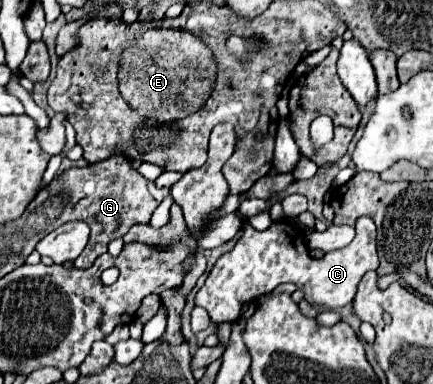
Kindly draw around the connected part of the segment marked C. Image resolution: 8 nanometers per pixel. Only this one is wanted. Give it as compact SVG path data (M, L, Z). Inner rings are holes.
M370 217L358 219L356 237L350 245L330 251L322 259L314 259L308 253L304 233L288 221L274 221L266 231L256 231L252 225L244 223L240 233L242 237L234 243L234 247L214 263L206 283L198 289L194 299L196 305L208 311L214 323L238 321L244 303L256 301L280 283L294 283L300 291L304 291L304 301L316 309L342 309L354 299L362 275L378 267L376 225Z

